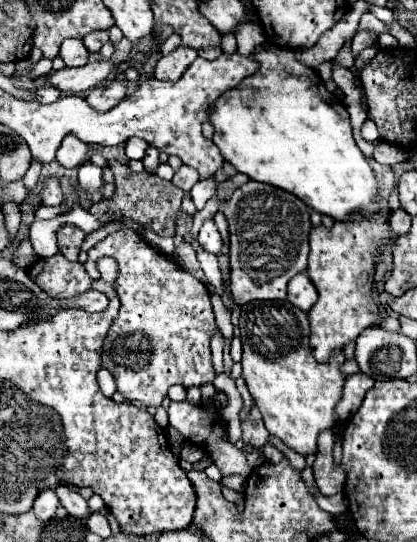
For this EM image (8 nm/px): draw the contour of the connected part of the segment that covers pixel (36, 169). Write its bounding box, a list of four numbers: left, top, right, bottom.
[22,162,42,190]

